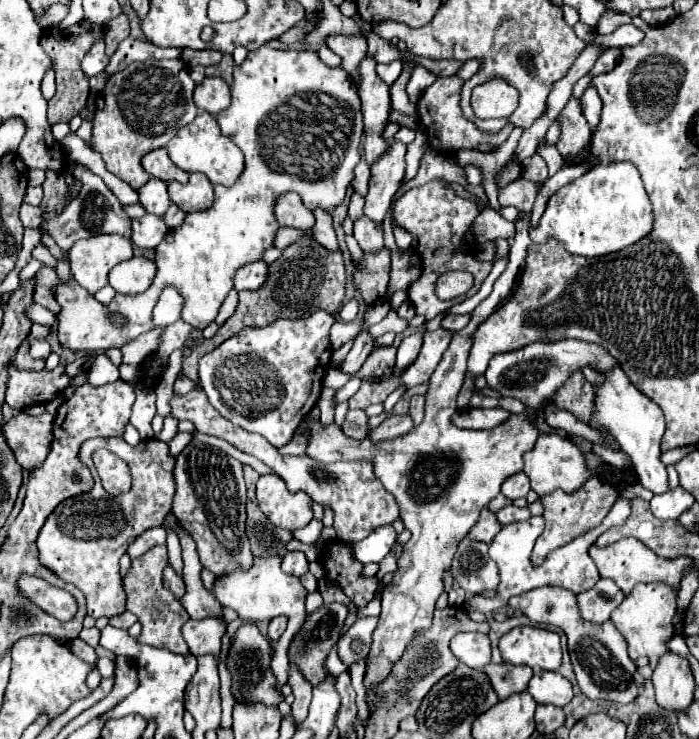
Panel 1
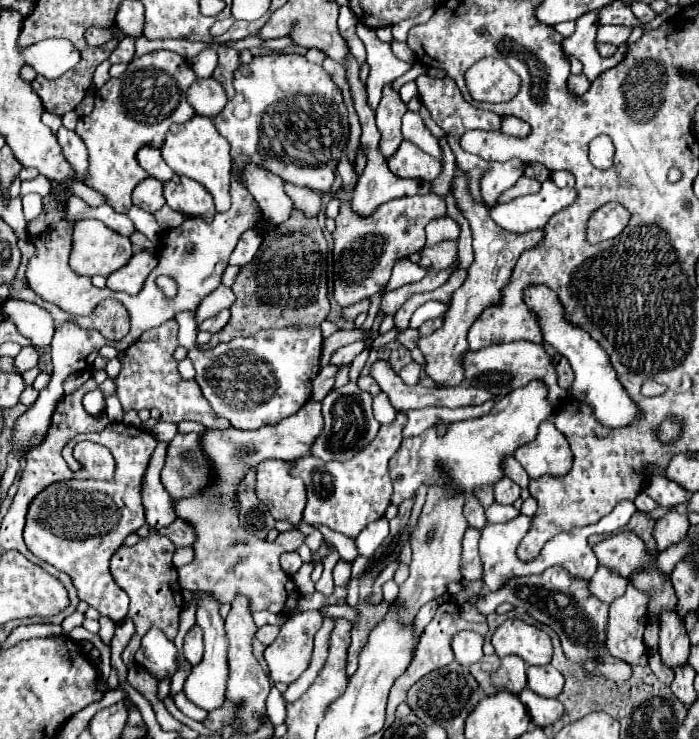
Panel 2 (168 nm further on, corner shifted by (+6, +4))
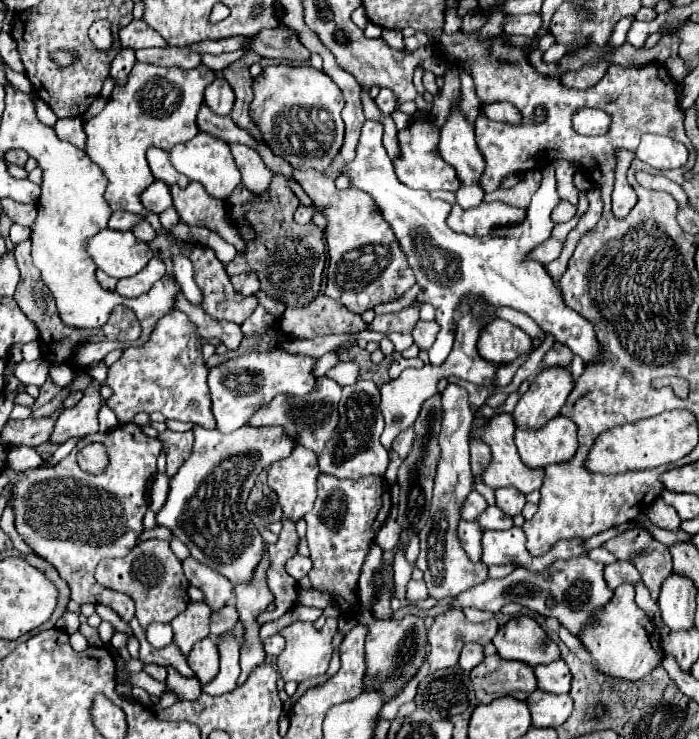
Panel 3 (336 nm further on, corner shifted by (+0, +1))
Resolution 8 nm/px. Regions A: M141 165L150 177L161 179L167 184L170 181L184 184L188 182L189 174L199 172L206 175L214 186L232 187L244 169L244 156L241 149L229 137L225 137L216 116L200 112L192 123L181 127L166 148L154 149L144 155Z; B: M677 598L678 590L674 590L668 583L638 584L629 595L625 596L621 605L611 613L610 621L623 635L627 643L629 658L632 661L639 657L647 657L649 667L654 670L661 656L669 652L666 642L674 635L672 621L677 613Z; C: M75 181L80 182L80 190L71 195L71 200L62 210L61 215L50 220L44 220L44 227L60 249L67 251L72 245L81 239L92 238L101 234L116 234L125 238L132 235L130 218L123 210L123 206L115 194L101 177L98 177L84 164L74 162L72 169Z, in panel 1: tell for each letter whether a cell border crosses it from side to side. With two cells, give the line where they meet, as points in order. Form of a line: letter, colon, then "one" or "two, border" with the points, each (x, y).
A: two, border (166, 148), (170, 160), (181, 169), (190, 173)
B: one
C: one

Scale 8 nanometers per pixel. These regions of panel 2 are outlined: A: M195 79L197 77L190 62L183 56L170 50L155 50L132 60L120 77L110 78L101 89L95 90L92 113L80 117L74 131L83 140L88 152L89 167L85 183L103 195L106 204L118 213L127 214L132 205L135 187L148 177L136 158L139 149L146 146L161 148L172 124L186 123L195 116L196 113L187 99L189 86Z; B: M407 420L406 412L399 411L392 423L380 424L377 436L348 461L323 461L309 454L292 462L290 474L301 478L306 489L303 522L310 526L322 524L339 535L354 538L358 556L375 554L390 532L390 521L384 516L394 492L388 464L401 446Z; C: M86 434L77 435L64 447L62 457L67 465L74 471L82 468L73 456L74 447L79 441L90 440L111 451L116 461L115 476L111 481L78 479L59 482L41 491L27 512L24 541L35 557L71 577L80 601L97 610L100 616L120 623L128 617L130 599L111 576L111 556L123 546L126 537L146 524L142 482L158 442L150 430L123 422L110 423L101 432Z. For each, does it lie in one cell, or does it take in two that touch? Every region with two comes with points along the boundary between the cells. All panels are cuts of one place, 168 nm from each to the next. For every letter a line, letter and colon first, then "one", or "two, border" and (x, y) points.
A: one
B: two, border (383, 516), (369, 523), (354, 538)
C: one

